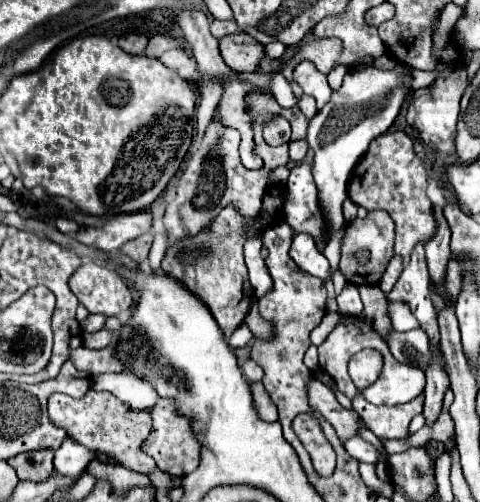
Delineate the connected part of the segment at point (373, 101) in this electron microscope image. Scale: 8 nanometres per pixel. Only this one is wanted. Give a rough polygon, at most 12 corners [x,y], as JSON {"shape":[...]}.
{"shape":[[410,68],[350,70],[306,140],[330,236],[348,180],[392,126]]}

